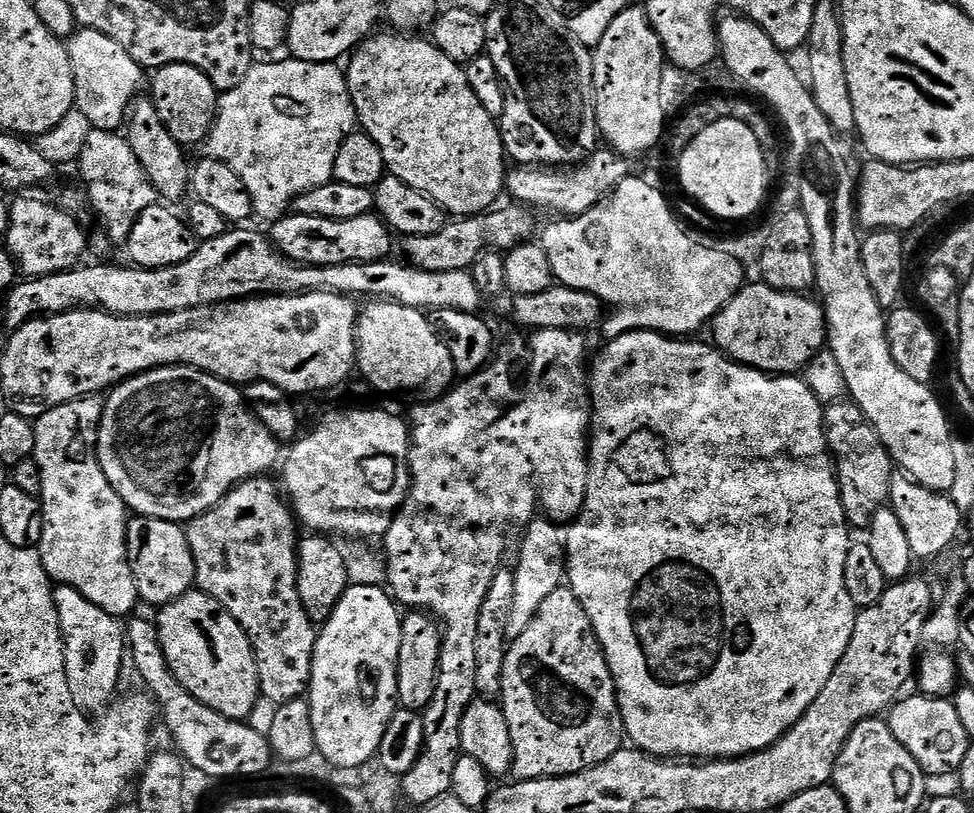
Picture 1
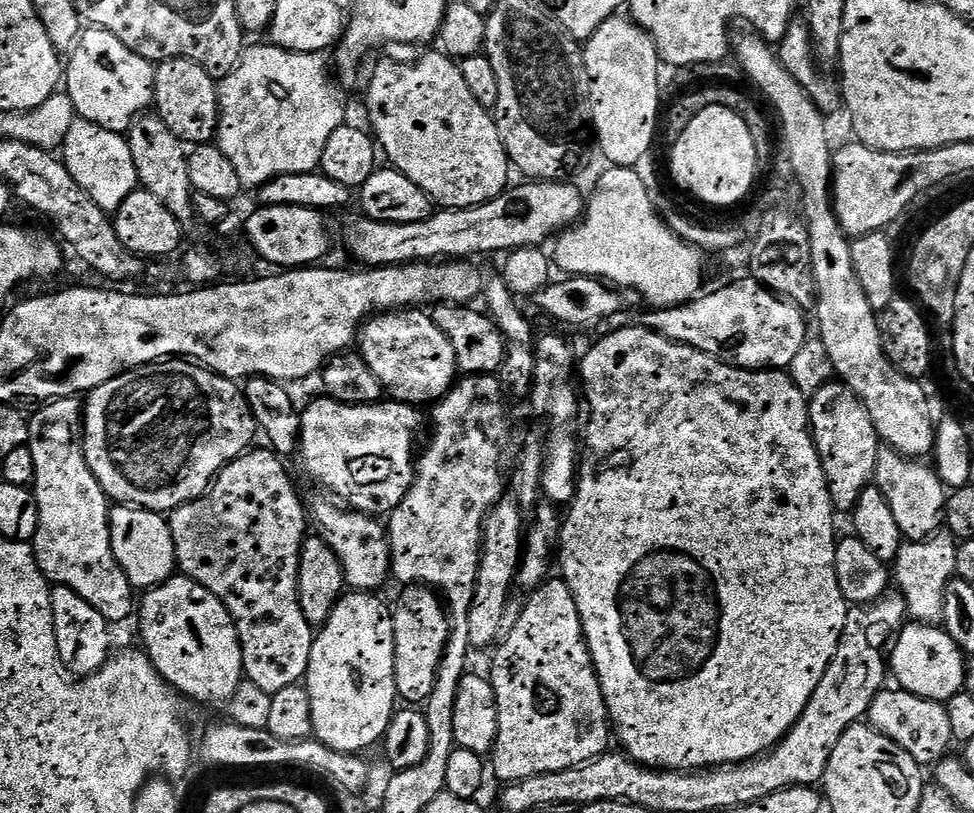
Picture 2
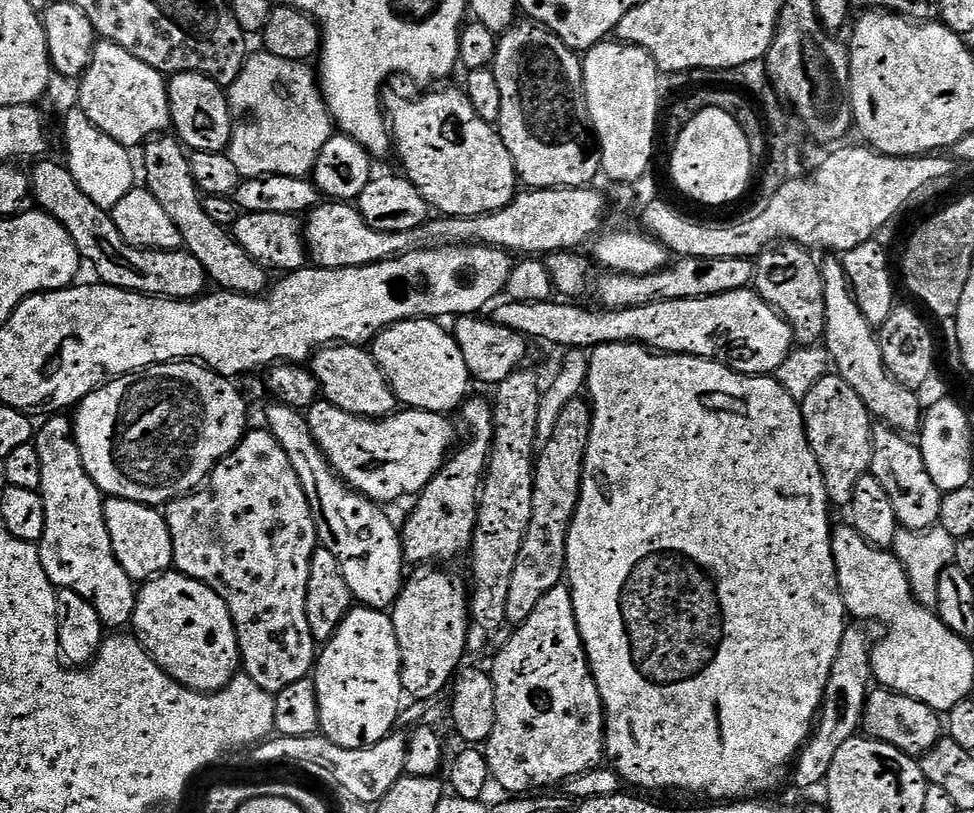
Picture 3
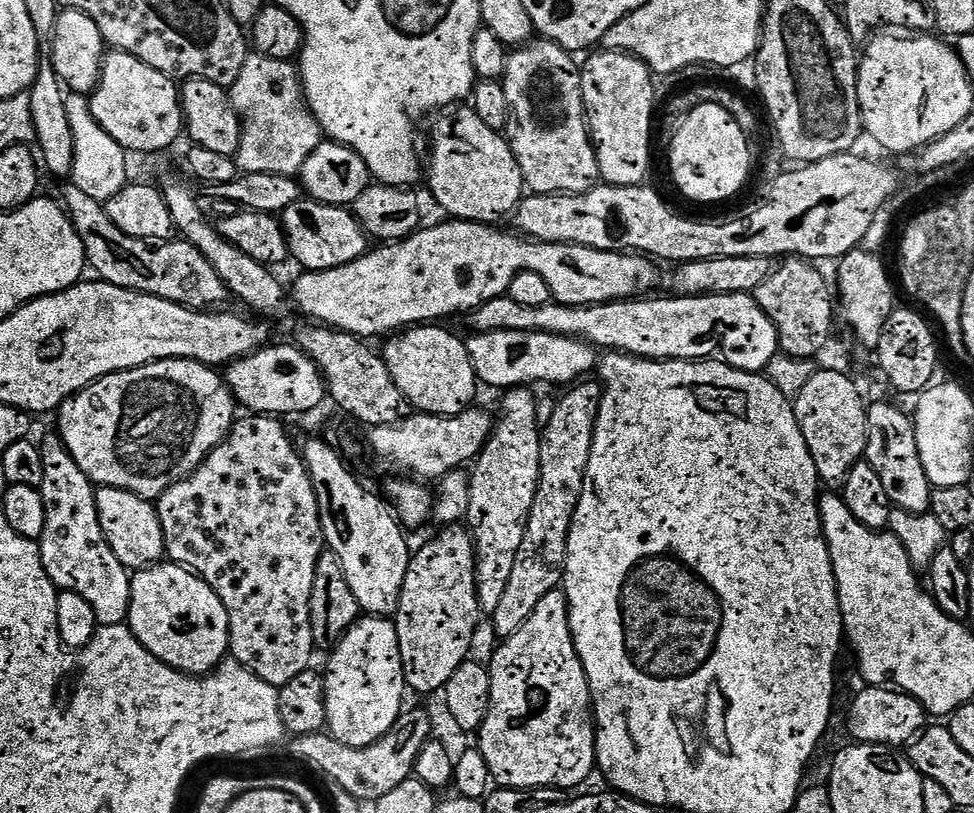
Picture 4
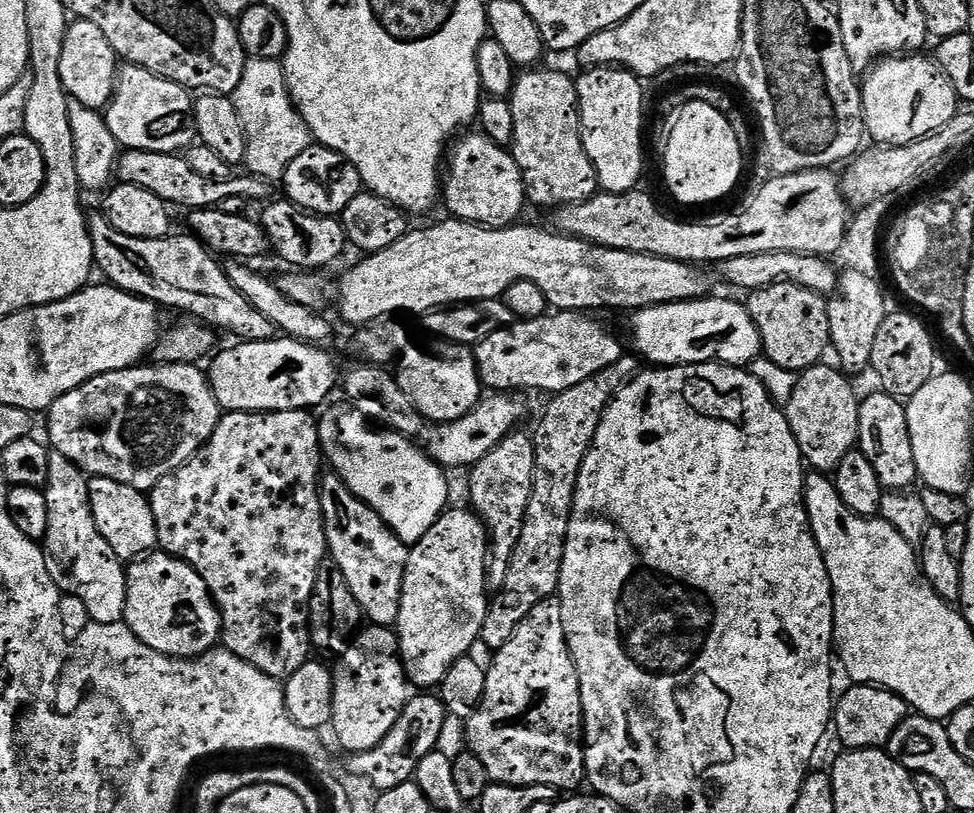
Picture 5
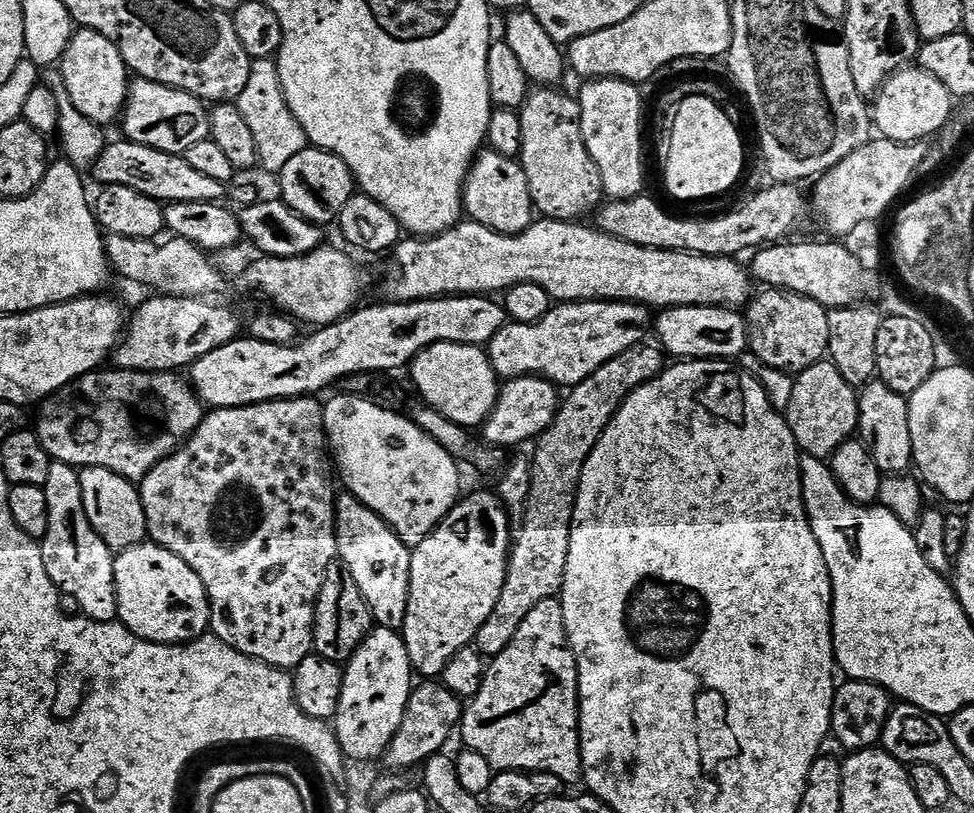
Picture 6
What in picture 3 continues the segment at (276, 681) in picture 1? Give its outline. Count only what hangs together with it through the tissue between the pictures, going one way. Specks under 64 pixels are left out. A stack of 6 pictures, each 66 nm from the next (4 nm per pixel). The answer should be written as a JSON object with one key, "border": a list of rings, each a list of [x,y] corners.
{"border":[[[267,430],[252,431],[245,431],[240,445],[216,465],[216,468],[208,475],[207,481],[201,484],[196,491],[190,492],[186,496],[179,496],[177,500],[169,500],[163,509],[163,514],[172,539],[172,562],[175,571],[210,586],[210,590],[214,590],[214,594],[218,594],[218,598],[222,598],[222,602],[226,602],[226,610],[230,610],[230,618],[236,627],[236,641],[240,647],[243,675],[258,682],[258,686],[262,686],[262,690],[275,694],[286,690],[286,686],[290,686],[293,682],[305,679],[313,671],[316,663],[318,642],[310,634],[310,622],[306,618],[306,586],[310,578],[310,562],[313,554],[316,553],[318,541],[310,502],[306,498],[306,490],[302,490],[302,482],[298,482],[298,474],[294,474],[294,466],[290,466],[290,458],[286,458],[286,450],[282,450],[282,446],[278,446],[278,442],[272,437],[271,432]]]}

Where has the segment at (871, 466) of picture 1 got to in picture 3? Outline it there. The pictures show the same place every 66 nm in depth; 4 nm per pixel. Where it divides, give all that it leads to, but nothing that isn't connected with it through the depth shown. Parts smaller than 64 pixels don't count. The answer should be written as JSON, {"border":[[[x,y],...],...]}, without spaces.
{"border":[[[829,374],[811,387],[804,400],[799,401],[800,413],[804,419],[806,438],[810,442],[810,450],[814,450],[814,458],[818,458],[818,466],[822,470],[822,478],[826,486],[829,505],[847,509],[851,495],[854,494],[854,485],[858,478],[869,475],[872,466],[872,430],[874,417],[868,411],[866,402],[858,398],[858,390],[850,386],[839,374]]]}

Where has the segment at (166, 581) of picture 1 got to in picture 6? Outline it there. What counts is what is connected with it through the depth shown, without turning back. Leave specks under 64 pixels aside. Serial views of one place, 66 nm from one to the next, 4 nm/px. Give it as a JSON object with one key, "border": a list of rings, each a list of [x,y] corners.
{"border":[[[105,468],[79,469],[82,482],[82,506],[86,506],[86,518],[90,518],[90,526],[113,550],[123,550],[143,544],[149,539],[148,519],[142,506],[140,489],[133,481],[122,478]]]}

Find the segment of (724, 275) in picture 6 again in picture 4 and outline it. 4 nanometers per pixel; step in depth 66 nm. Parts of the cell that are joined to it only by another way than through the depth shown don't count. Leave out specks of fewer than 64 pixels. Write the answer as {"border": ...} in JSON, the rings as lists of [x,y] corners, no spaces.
{"border":[[[448,218],[445,221],[445,224],[436,224],[433,228],[421,227],[404,240],[373,247],[346,266],[321,272],[305,271],[300,274],[304,276],[297,278],[292,292],[290,288],[291,299],[294,304],[296,299],[297,306],[305,312],[301,313],[309,321],[327,324],[329,328],[337,328],[352,336],[369,338],[387,337],[405,326],[440,322],[443,316],[452,316],[455,312],[467,313],[505,295],[510,282],[514,282],[520,272],[533,272],[541,276],[546,286],[550,286],[553,301],[570,306],[644,298],[656,284],[657,265],[640,254],[594,250],[590,246],[577,244],[543,244],[541,240],[529,240],[515,231],[495,232],[495,227],[472,224],[469,220]]]}

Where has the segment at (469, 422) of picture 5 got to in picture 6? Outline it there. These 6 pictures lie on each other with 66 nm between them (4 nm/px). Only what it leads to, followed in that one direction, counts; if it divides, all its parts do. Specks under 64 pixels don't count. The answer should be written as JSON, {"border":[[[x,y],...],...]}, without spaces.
{"border":[[[519,376],[513,380],[504,380],[496,399],[494,410],[482,425],[482,439],[493,448],[511,450],[519,444],[535,441],[554,422],[556,412],[562,403],[557,385],[542,376]]]}

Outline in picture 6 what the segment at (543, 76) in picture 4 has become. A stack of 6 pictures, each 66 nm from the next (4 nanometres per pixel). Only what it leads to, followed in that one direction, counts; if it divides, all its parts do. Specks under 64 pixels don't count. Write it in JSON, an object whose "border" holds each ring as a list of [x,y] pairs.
{"border":[[[540,86],[529,91],[528,100],[519,109],[522,150],[518,159],[526,170],[526,182],[530,182],[533,209],[549,220],[576,222],[587,212],[592,214],[599,209],[605,199],[604,183],[582,138],[579,99],[556,91],[560,90],[552,86]]]}

